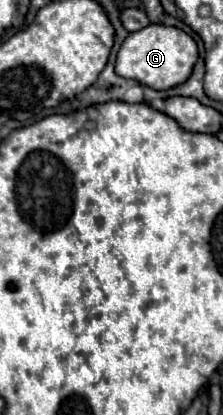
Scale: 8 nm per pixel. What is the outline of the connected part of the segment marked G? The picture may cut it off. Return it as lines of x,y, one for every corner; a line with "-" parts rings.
148,24
146,28
128,34
128,38
122,42
118,50
114,68
116,68
116,74
122,78
132,78
142,86
148,86
154,90
168,90
172,86
186,82
196,60
198,60
198,46
192,40
192,36
172,26

